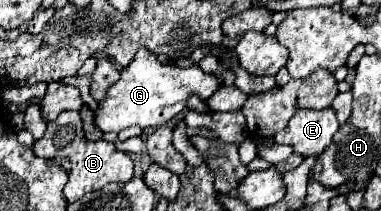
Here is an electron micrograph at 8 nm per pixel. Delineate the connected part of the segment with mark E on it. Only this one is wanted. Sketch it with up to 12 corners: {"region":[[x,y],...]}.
{"region":[[301,110],[275,134],[297,154],[319,156],[339,130],[337,112]]}

